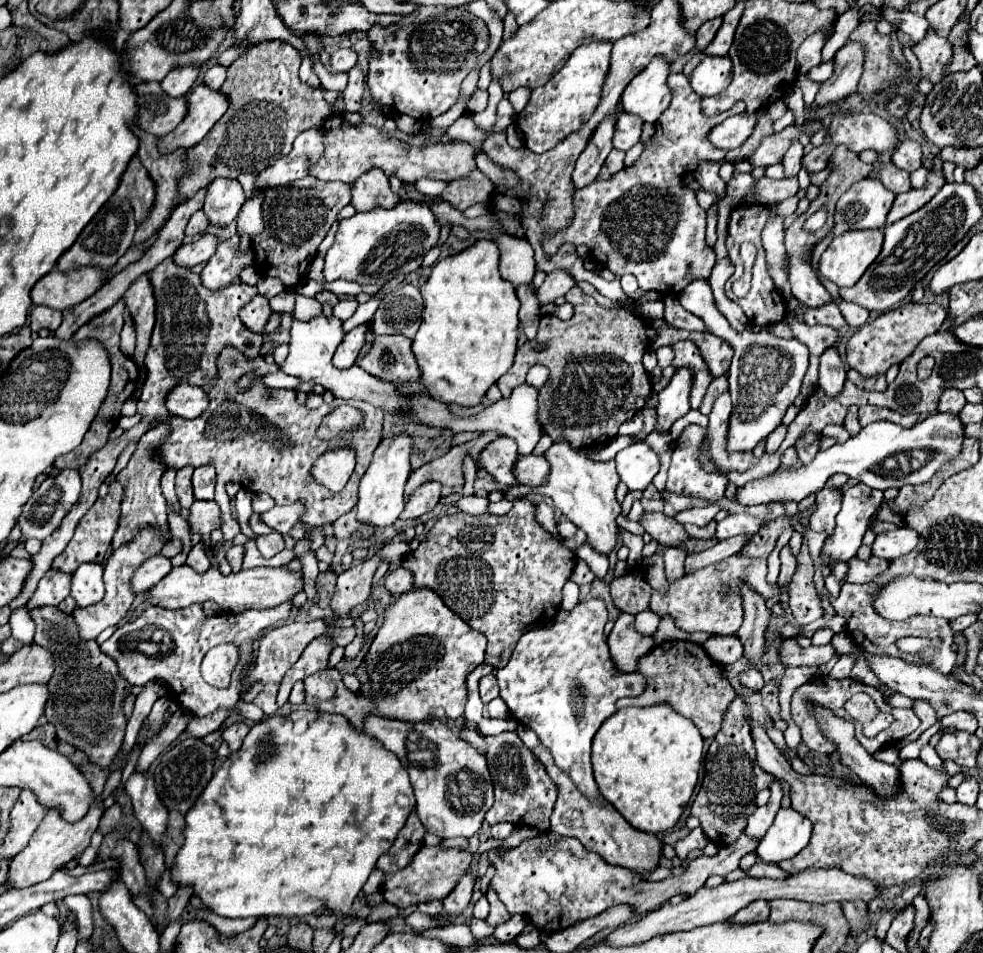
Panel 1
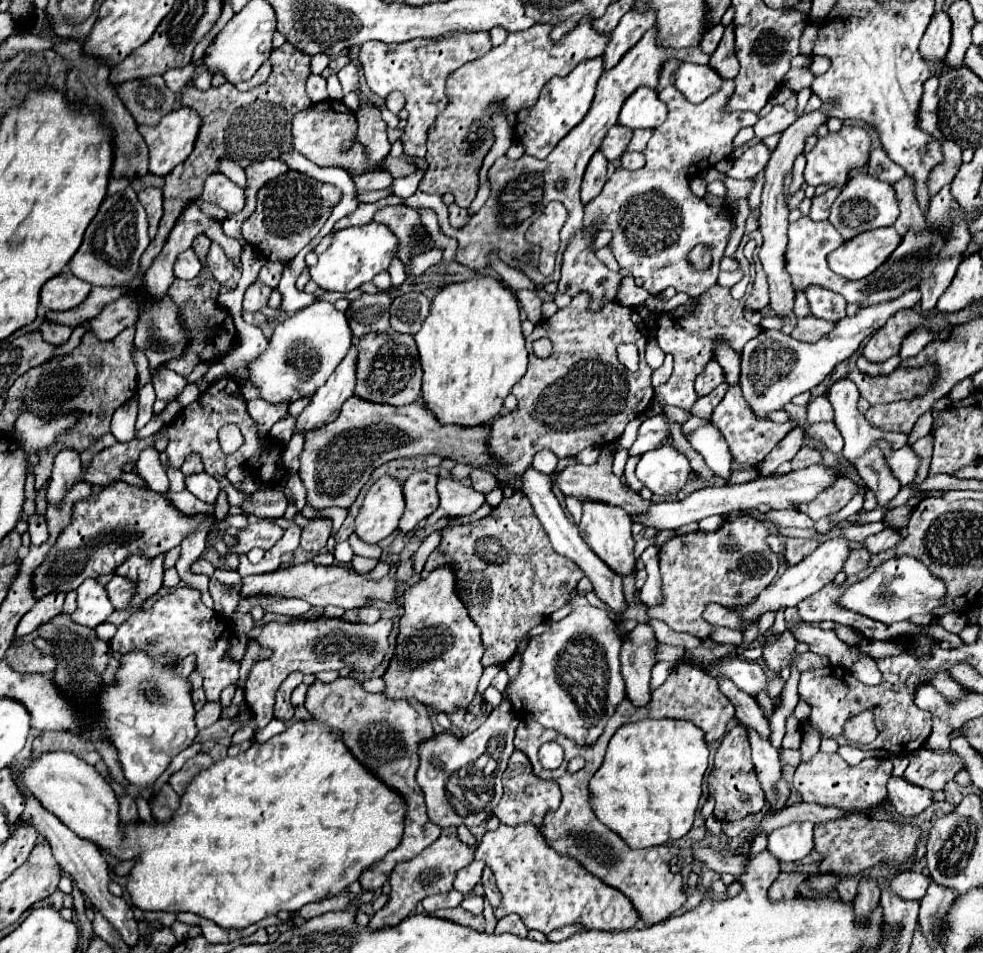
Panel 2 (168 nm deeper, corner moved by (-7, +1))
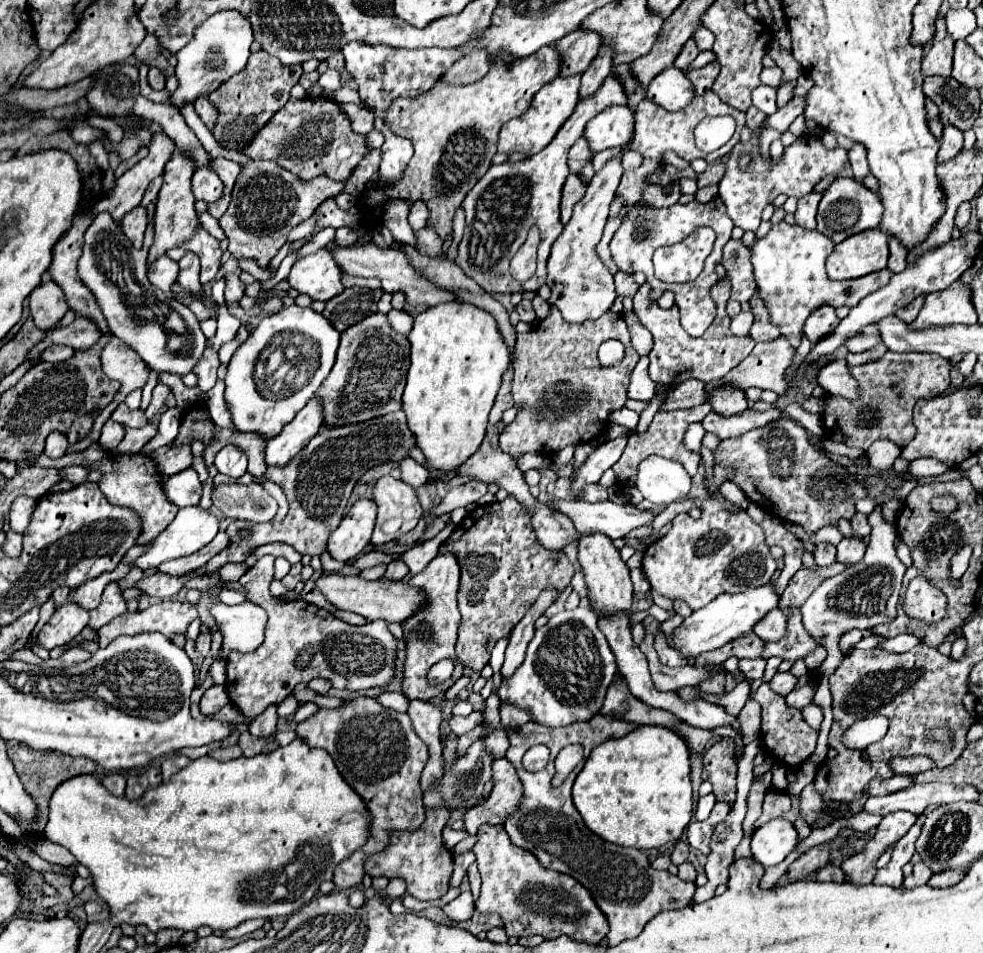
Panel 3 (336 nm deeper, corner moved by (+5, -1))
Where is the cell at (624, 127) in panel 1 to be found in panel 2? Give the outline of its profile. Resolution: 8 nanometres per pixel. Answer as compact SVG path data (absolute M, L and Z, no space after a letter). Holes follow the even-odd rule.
M615 124L615 126L607 132L607 136L605 136L603 144L601 144L601 150L603 150L605 158L607 158L607 160L619 158L619 156L627 150L627 144L631 142L631 136L633 136L633 130L627 130L625 126Z

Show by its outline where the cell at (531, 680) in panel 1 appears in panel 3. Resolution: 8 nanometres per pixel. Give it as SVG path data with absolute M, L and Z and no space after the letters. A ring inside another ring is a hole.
M591 608L563 610L535 630L523 664L501 682L499 698L527 708L533 722L543 726L565 726L591 720L599 714L605 692L617 674L615 656L607 638L597 626L597 614Z

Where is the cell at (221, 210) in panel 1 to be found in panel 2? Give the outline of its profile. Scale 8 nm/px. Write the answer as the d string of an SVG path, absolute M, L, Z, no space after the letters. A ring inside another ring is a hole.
M211 174L205 182L205 190L201 196L205 202L213 202L223 208L227 214L239 214L245 206L245 192L235 182L231 182L225 174Z

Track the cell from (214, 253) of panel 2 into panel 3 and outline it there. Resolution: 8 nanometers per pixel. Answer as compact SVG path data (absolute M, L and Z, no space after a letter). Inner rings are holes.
M199 228L199 232L195 232L195 236L187 240L187 244L167 250L167 256L171 260L181 260L187 252L193 252L201 258L201 284L215 280L215 276L219 274L219 258L223 254L219 250L219 240L215 240L207 230Z

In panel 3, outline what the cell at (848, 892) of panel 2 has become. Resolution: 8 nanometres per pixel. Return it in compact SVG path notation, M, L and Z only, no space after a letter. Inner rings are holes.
M825 864L815 872L819 882L843 882L843 870L835 864Z

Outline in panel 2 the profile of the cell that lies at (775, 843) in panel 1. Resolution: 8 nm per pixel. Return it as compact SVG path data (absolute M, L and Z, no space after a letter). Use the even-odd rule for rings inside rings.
M795 822L775 830L769 836L769 852L779 862L797 862L813 850L813 824Z

